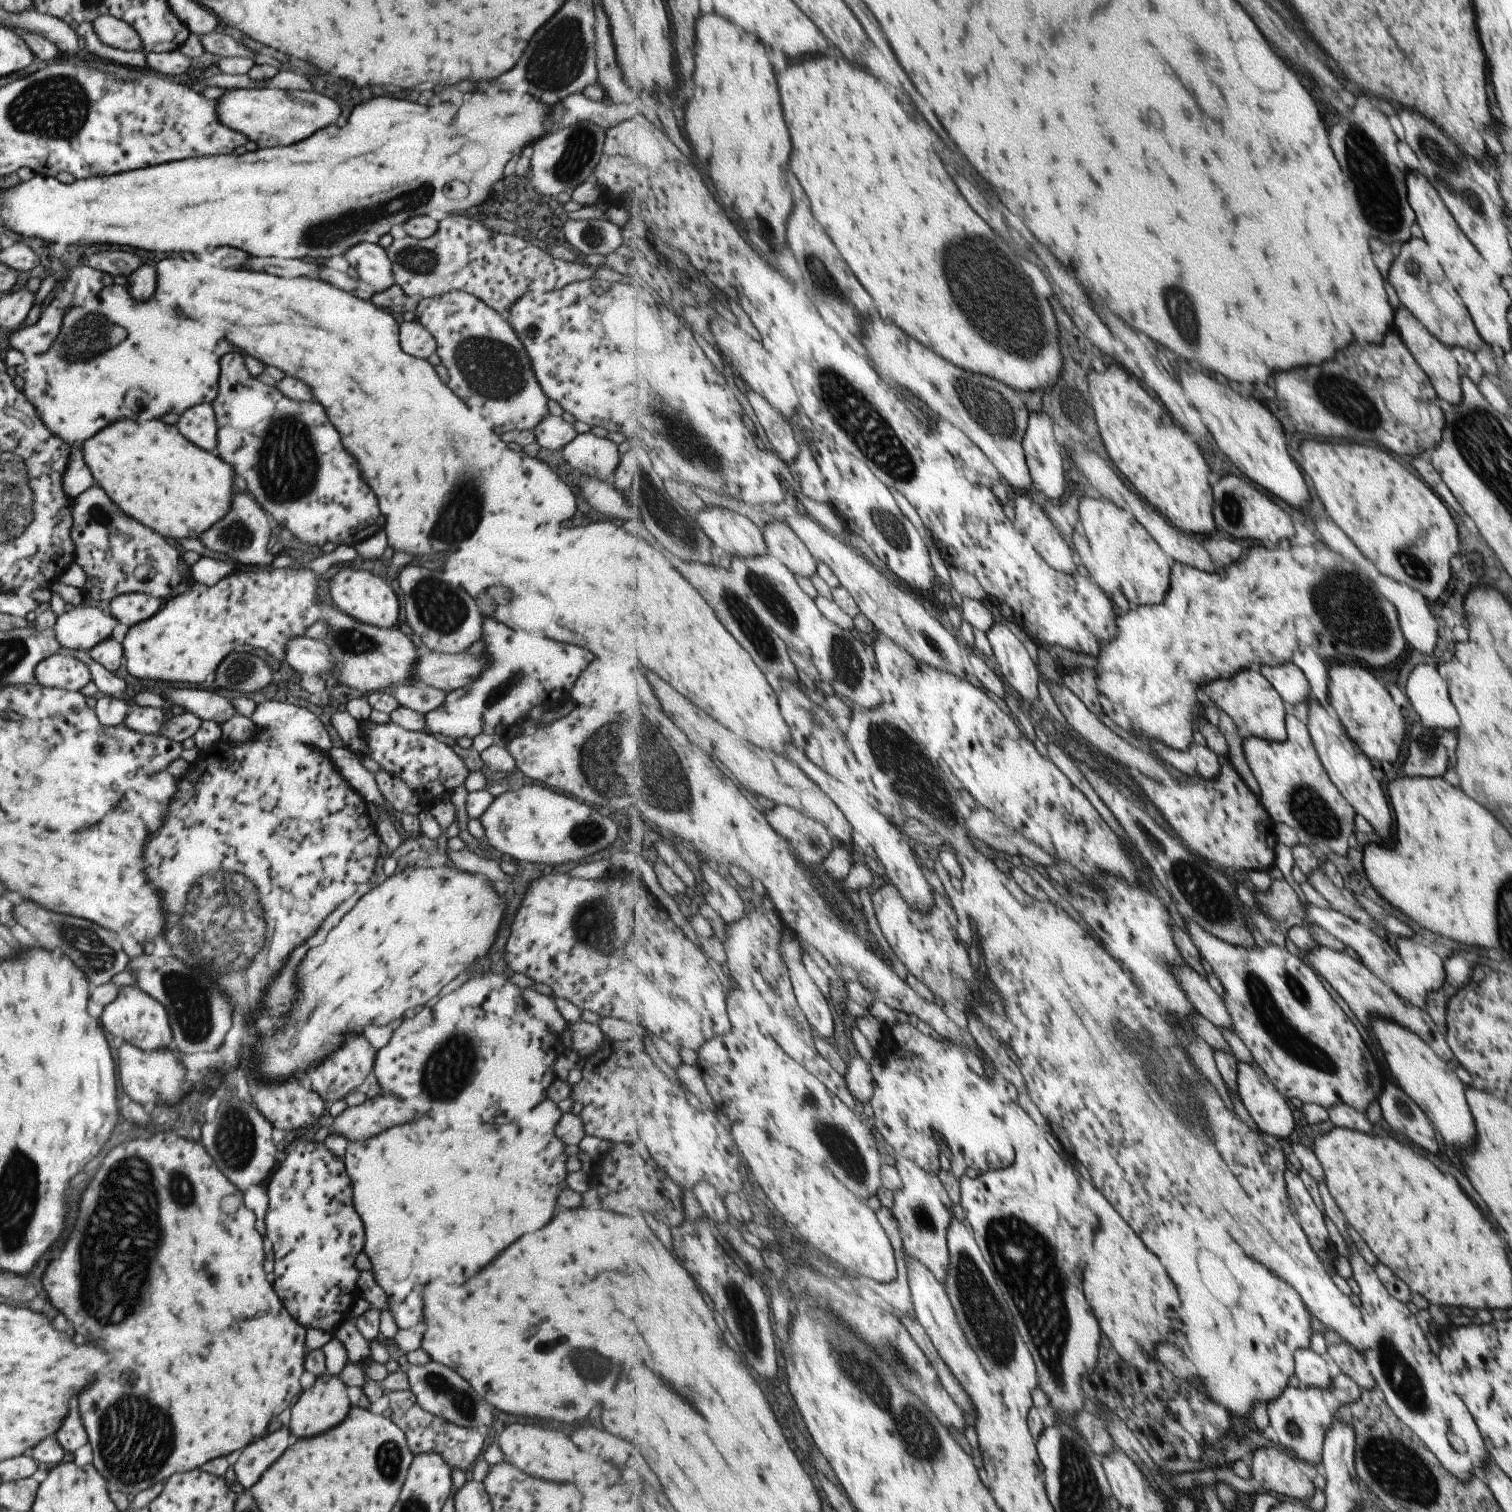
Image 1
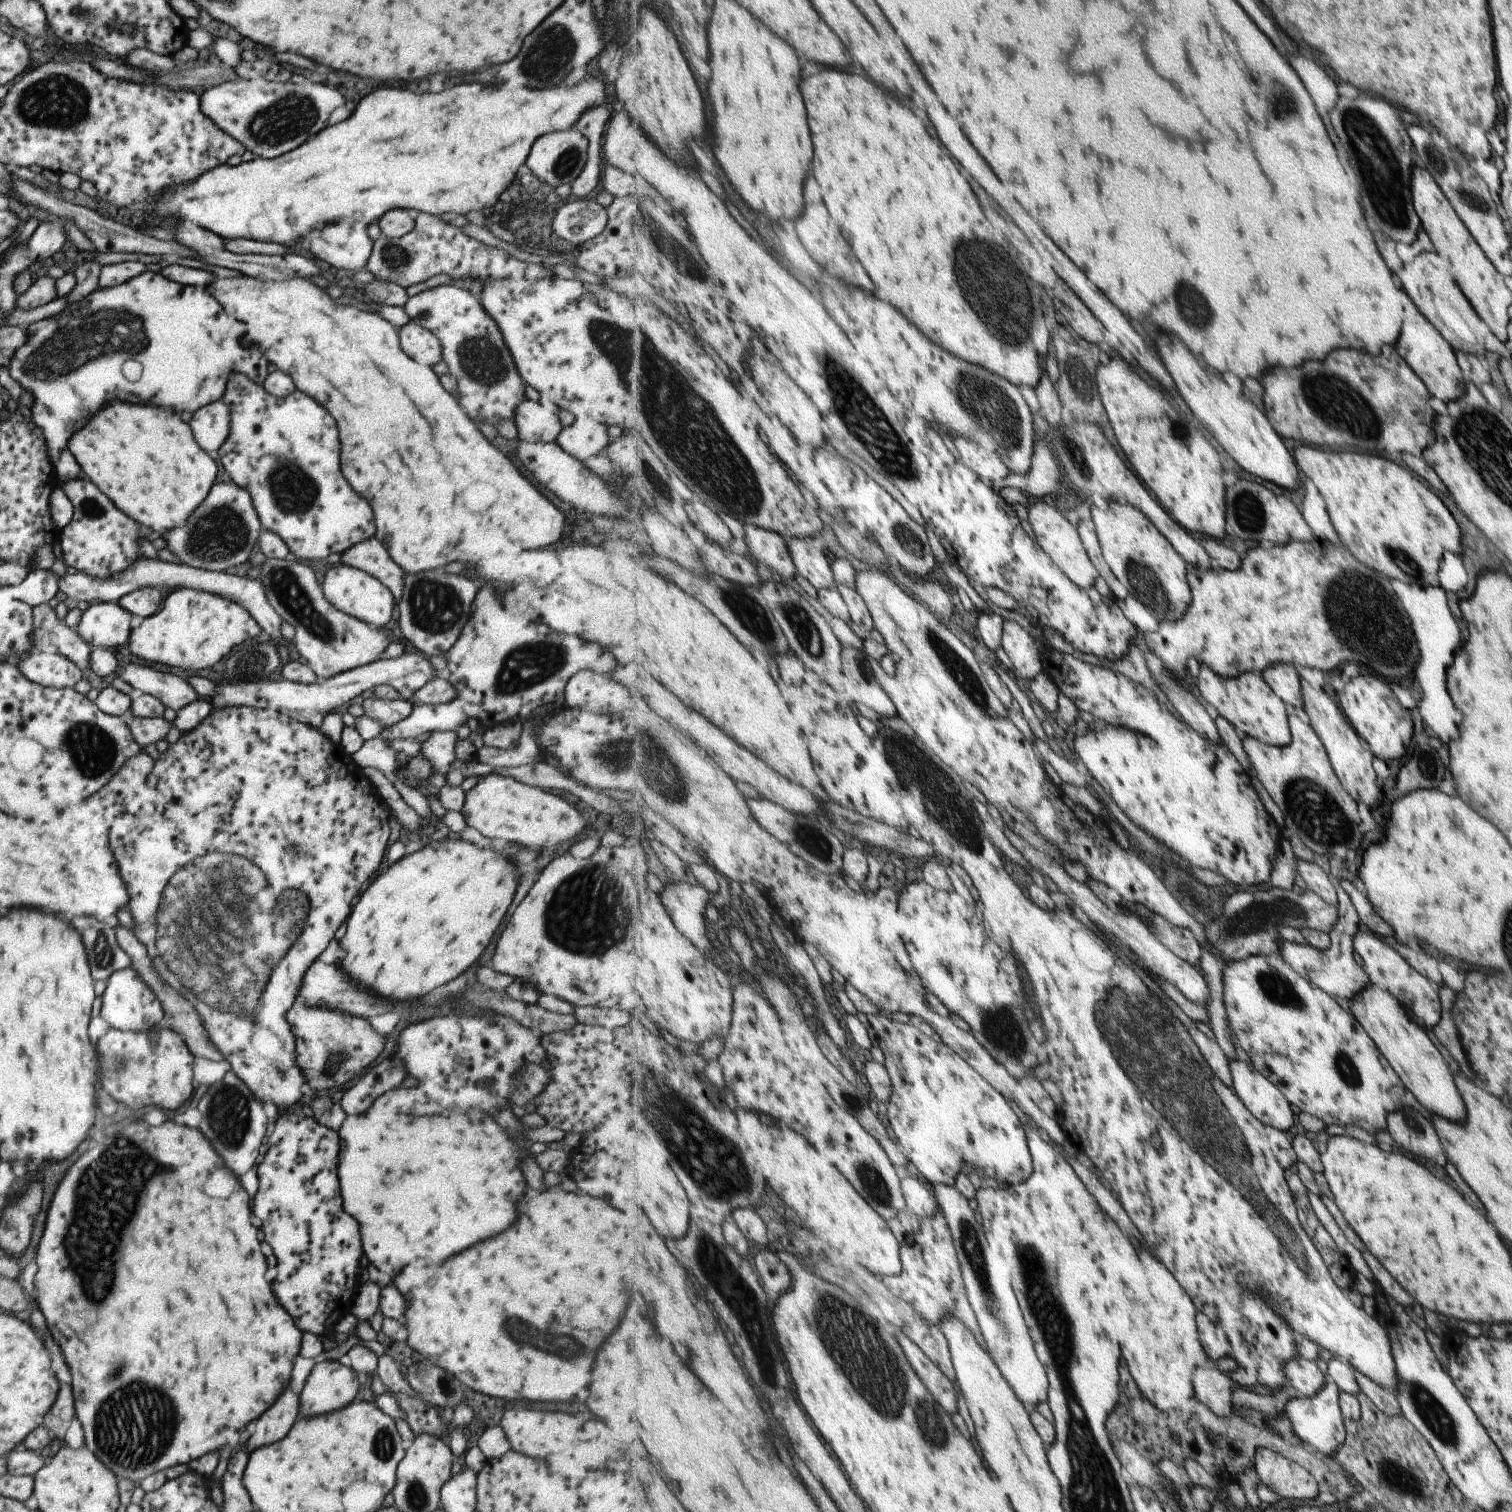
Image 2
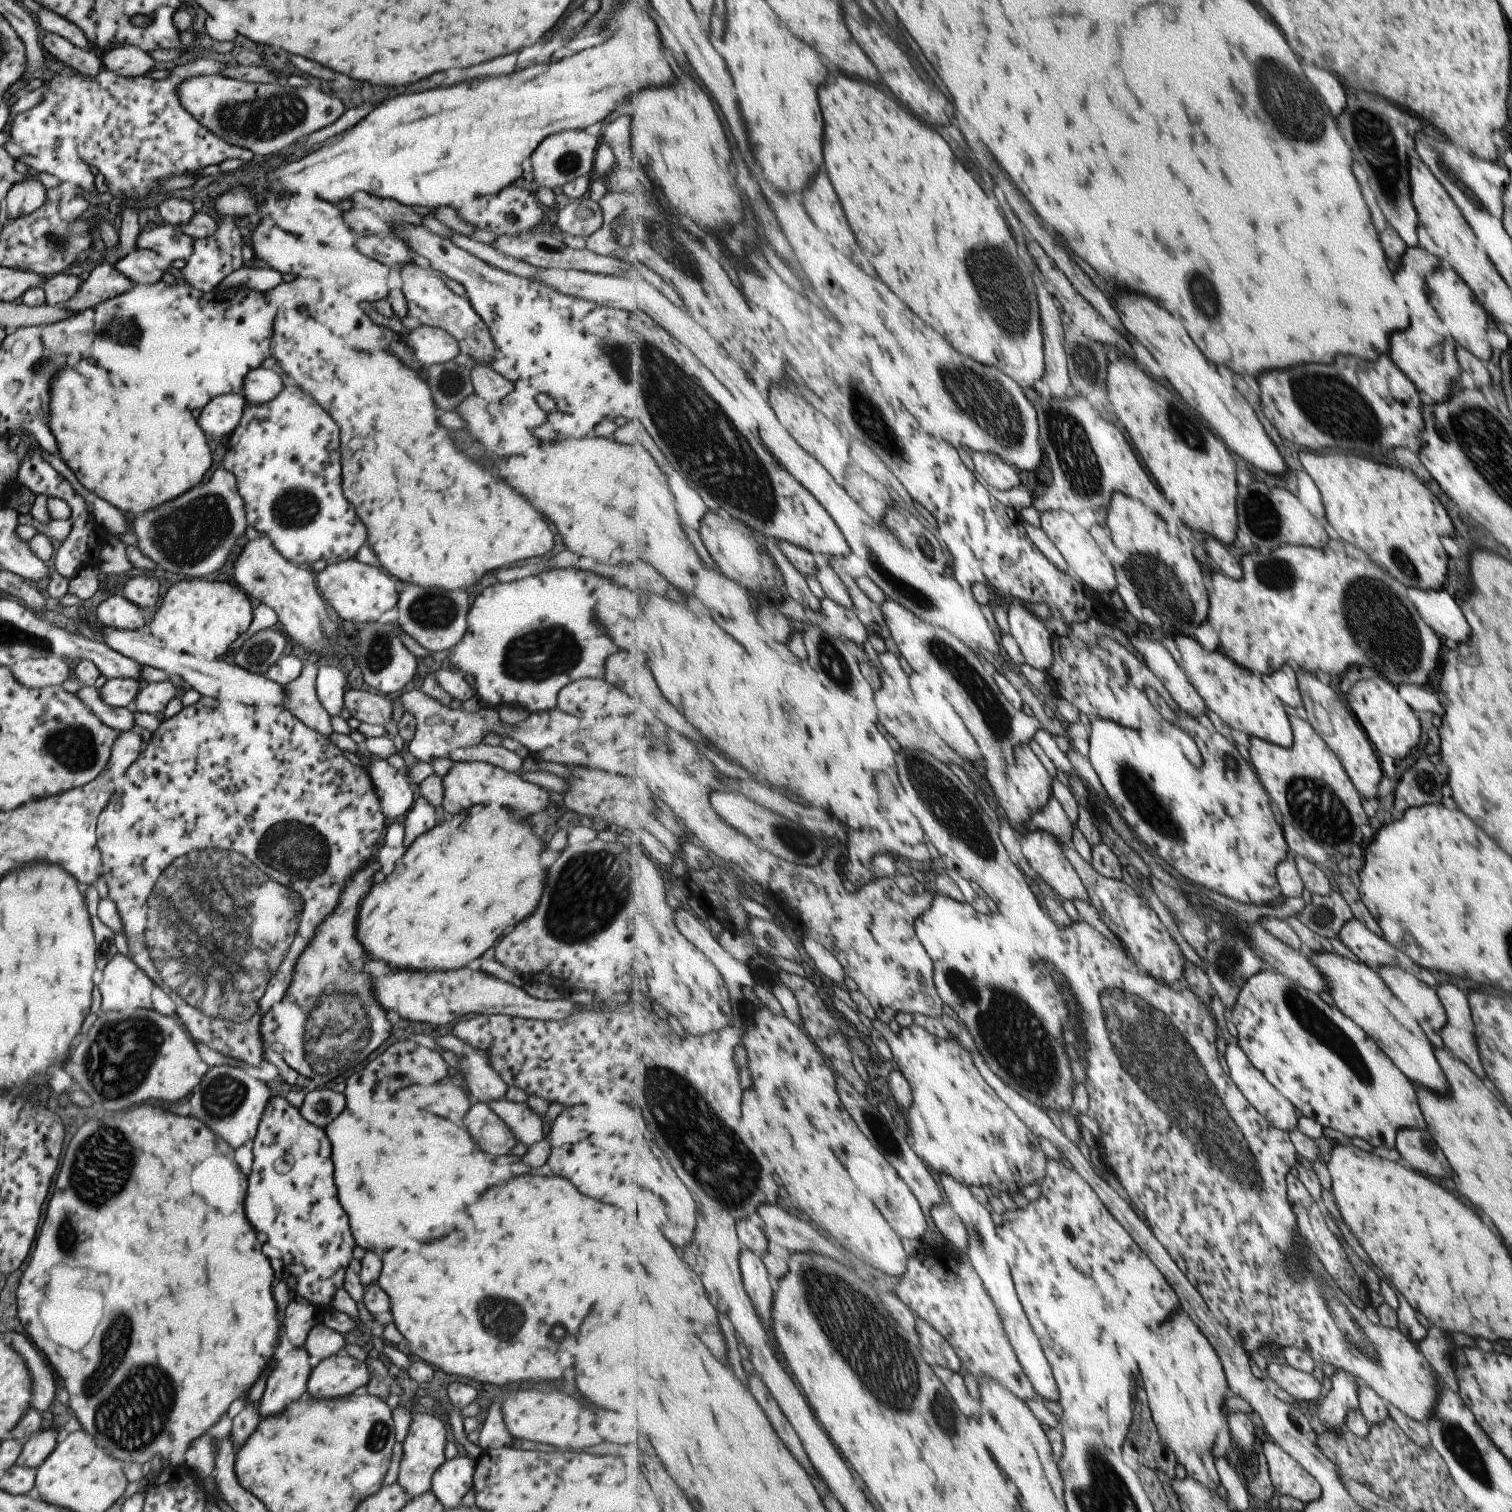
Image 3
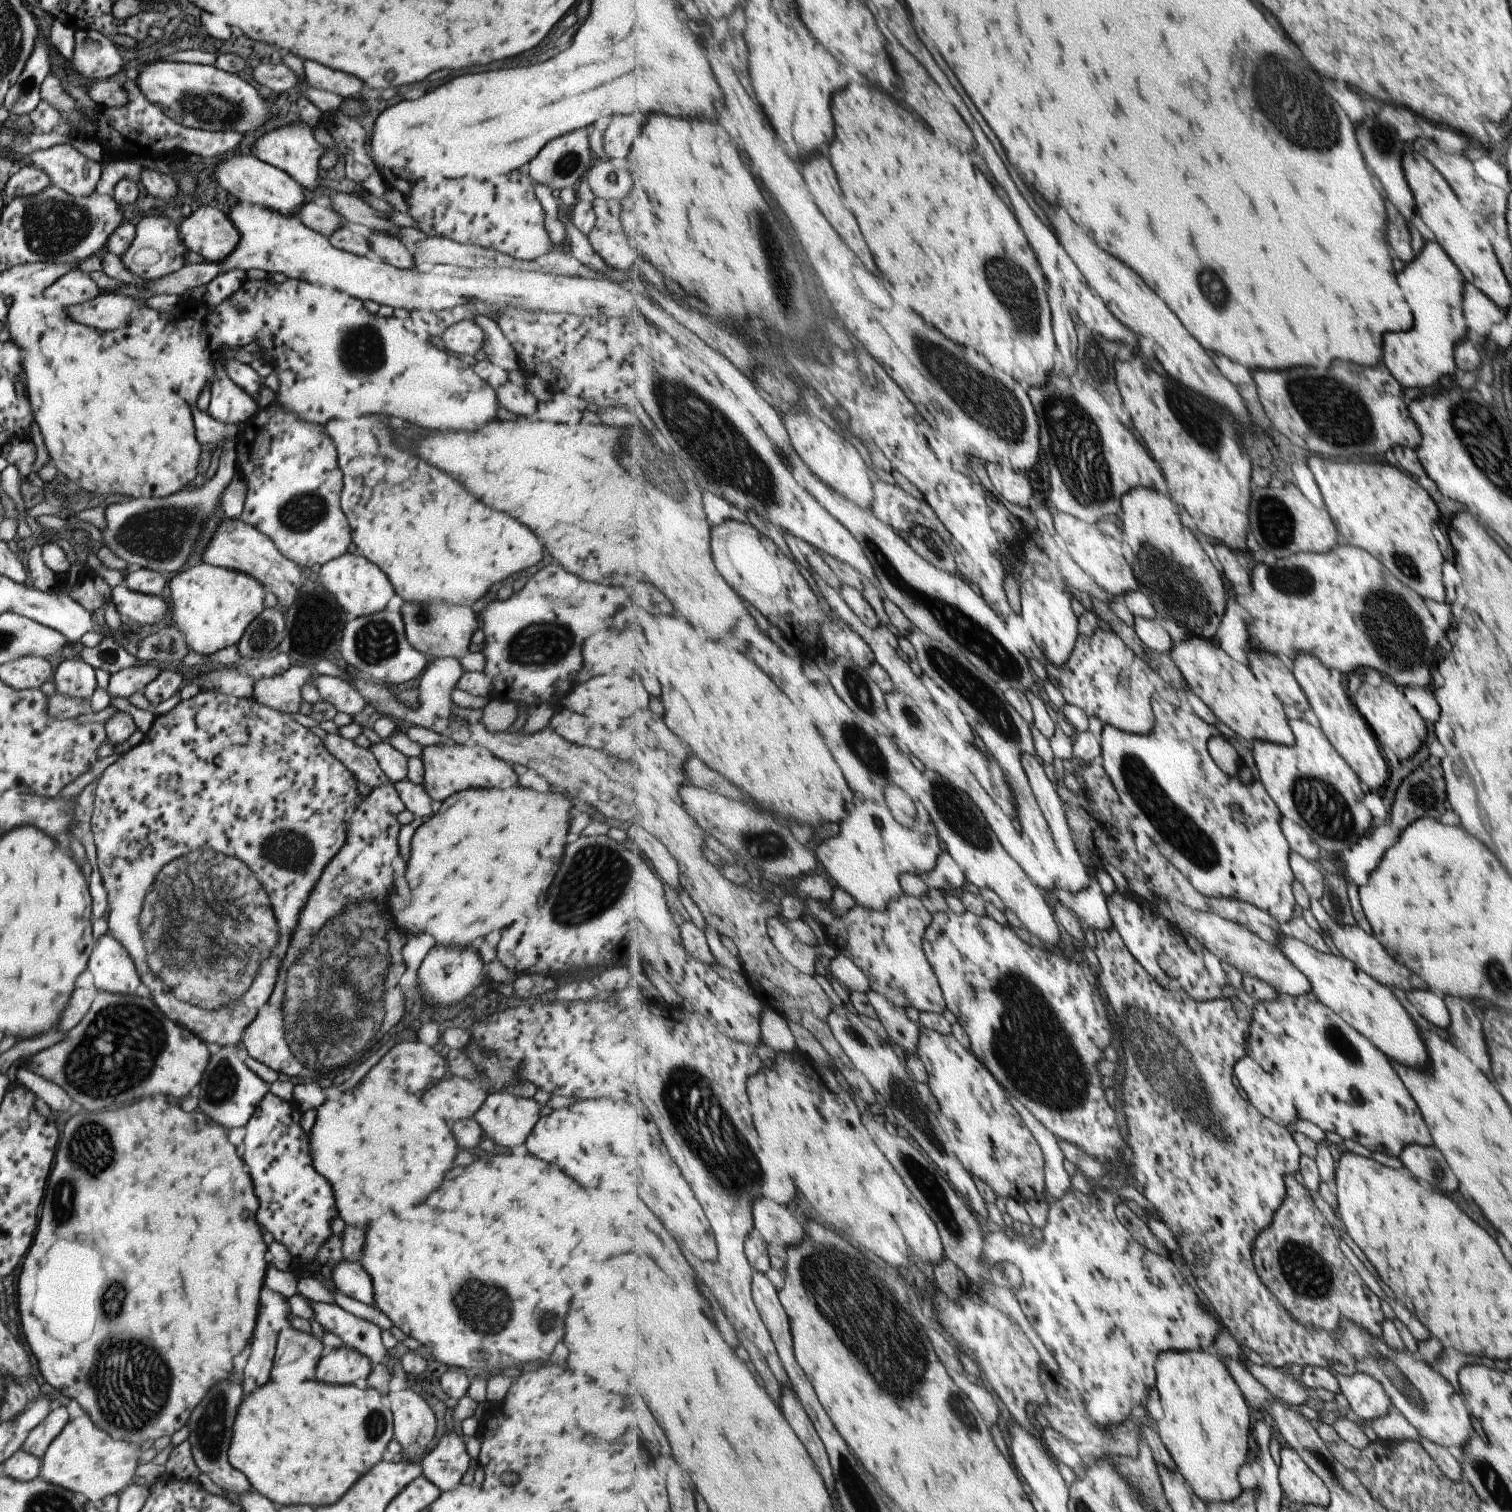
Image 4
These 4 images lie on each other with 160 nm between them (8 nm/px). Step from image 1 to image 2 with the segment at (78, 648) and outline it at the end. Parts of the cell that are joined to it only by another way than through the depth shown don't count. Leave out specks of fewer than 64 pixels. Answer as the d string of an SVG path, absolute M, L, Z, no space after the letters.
M101 601L89 605L82 612L76 633L89 645L114 648L125 644L135 623L132 614L118 602Z

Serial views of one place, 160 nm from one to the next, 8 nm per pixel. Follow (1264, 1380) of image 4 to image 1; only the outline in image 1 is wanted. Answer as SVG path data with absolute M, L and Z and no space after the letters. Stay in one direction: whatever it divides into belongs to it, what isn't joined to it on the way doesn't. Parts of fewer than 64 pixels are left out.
M1309 1347L1299 1350L1295 1354L1295 1376L1300 1386L1328 1389L1331 1378L1325 1361Z

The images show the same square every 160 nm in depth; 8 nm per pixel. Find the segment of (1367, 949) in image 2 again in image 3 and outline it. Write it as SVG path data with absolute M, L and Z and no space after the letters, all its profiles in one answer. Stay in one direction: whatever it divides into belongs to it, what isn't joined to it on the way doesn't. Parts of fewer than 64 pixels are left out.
M1382 966L1378 968L1377 974L1383 982L1387 982L1387 986L1391 986L1391 990L1395 990L1395 996L1399 1000L1409 1000L1409 1004L1405 1006L1417 1006L1417 1010L1410 1013L1415 1014L1419 1026L1431 1026L1437 1032L1441 1030L1446 1021L1446 1014L1437 998L1436 989L1399 968Z

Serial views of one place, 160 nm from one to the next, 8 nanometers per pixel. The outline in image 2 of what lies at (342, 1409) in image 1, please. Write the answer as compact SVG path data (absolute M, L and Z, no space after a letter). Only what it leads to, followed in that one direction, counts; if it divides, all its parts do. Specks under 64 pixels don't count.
M323 1359L306 1376L299 1410L303 1416L317 1416L342 1409L355 1398L357 1388L357 1376L349 1365L341 1360Z

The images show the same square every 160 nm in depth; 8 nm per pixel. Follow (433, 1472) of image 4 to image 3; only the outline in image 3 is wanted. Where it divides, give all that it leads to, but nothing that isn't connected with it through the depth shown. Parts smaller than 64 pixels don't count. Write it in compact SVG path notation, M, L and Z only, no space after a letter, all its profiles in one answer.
M466 1454L444 1460L431 1475L430 1490L435 1498L448 1509L461 1504L463 1494L472 1486L474 1461Z

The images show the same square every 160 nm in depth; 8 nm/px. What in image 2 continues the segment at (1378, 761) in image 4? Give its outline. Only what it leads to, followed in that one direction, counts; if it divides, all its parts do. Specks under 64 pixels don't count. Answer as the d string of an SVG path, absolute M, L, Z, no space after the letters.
M1305 679L1301 680L1302 685L1302 709L1309 718L1310 726L1314 729L1319 738L1323 738L1323 746L1327 746L1326 754L1331 754L1331 766L1335 766L1335 774L1343 778L1343 786L1347 786L1347 794L1357 802L1363 802L1371 808L1377 800L1377 784L1375 784L1375 772L1371 768L1371 752L1369 745L1361 740L1353 727L1347 722L1342 710L1337 704L1323 692L1321 687L1311 686Z

